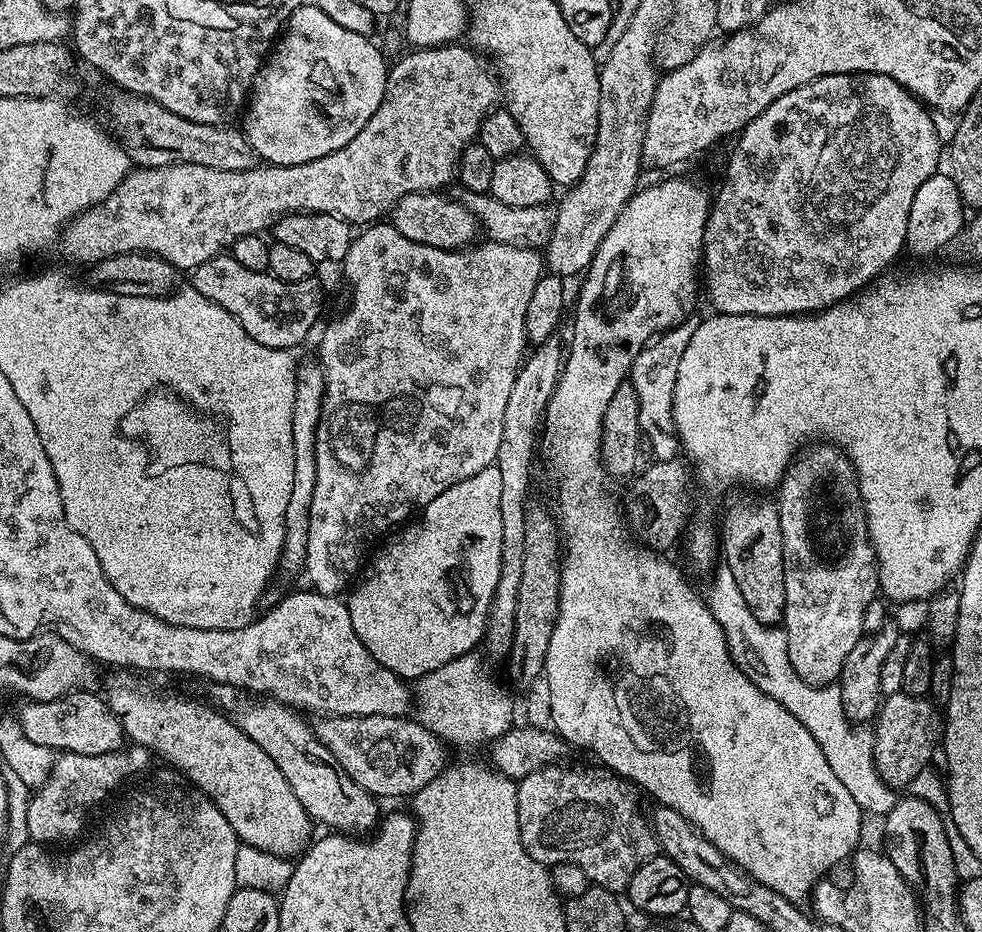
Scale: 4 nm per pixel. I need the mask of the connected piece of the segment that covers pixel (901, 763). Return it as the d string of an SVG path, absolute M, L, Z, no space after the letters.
M899 691L884 696L878 715L874 720L874 762L882 782L886 782L893 790L907 789L918 778L920 772L929 767L932 755L937 755L938 745L942 740L942 712L928 696L911 696L909 692Z

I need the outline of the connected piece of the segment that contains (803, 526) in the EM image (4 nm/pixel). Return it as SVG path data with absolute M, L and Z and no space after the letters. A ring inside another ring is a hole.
M812 442L807 445L789 463L784 479L778 485L778 507L780 510L780 525L782 526L782 558L784 559L784 577L786 578L786 606L784 607L784 618L782 627L786 634L788 643L788 653L790 654L790 666L806 683L813 686L827 686L839 681L840 671L846 662L846 654L854 650L854 646L860 641L860 637L865 635L862 626L862 614L866 614L866 606L877 599L880 592L880 568L876 565L876 552L872 549L872 539L868 533L868 519L864 509L864 499L860 493L860 483L856 477L856 468L852 464L851 458L844 451L834 444L827 442Z

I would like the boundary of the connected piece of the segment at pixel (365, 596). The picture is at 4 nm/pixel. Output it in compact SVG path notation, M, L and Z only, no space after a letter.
M495 466L483 468L478 474L442 490L442 494L438 494L438 498L434 498L434 502L427 504L417 516L420 517L416 521L413 519L411 523L401 527L395 535L388 538L393 538L393 540L385 539L383 541L385 544L381 543L375 549L376 557L374 557L374 552L359 577L360 585L356 589L354 589L355 587L351 589L352 597L347 597L346 600L350 622L354 622L354 634L358 634L358 638L362 638L362 646L366 646L366 650L370 650L370 654L374 654L378 663L386 666L386 670L390 670L396 676L403 676L408 682L419 681L420 677L438 670L440 666L446 666L460 656L469 655L473 651L472 647L479 640L481 643L485 639L488 631L488 611L492 605L494 594L498 590L498 578L502 570L502 474L498 474Z

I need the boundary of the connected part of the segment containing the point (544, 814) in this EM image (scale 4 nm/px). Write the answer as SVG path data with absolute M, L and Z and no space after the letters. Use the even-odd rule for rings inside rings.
M564 767L543 768L517 783L522 846L542 865L582 866L595 887L623 893L640 865L657 855L658 841L649 817L640 813L629 781L615 774L599 776Z

